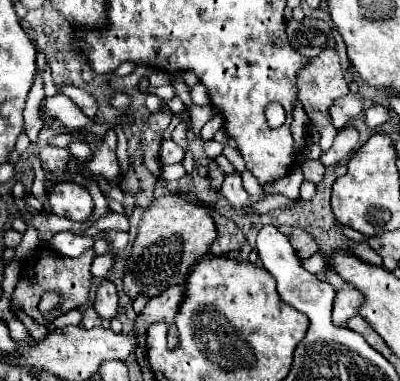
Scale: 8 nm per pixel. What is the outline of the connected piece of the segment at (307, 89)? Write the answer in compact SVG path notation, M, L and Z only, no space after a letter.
M327 48L325 52L321 52L321 56L309 60L301 72L297 72L297 90L299 90L299 100L303 102L303 108L311 120L311 124L317 128L317 132L321 134L321 140L319 140L319 146L321 150L329 150L331 144L333 144L333 138L337 134L337 130L333 128L331 124L331 116L329 116L329 106L345 96L349 92L349 86L343 78L343 72L341 72L341 64L339 64L339 56L333 48Z

